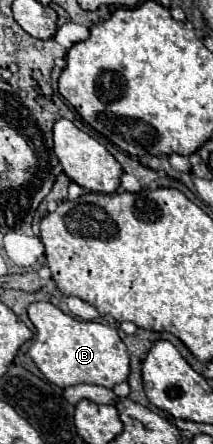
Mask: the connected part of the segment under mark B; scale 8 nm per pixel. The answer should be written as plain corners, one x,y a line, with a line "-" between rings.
32,302
28,318
36,328
34,342
28,350
38,370
56,386
68,388
74,384
100,384
112,388
128,380
128,348
118,336
118,330
100,322
86,322
64,314
50,302

